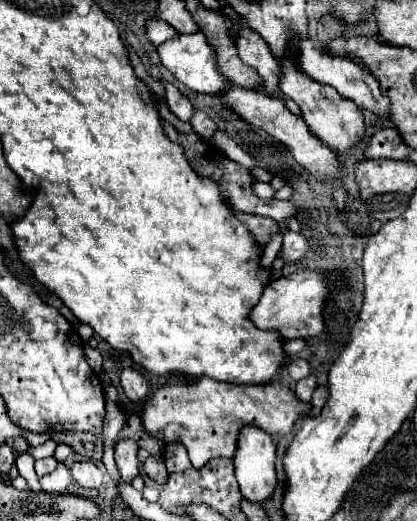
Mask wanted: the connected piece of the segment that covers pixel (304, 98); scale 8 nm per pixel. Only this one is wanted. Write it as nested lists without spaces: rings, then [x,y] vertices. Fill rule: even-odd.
[[[290,52],[286,56],[286,60],[282,62],[282,74],[284,74],[284,78],[280,78],[282,94],[292,98],[300,106],[302,118],[308,124],[308,130],[316,138],[320,138],[326,146],[330,146],[338,154],[346,154],[348,150],[352,150],[366,138],[366,126],[364,126],[362,112],[358,110],[358,106],[352,100],[342,100],[340,94],[336,94],[330,86],[320,86],[320,84],[312,82],[308,76],[304,76],[302,72],[298,72],[292,56],[294,54]]]

